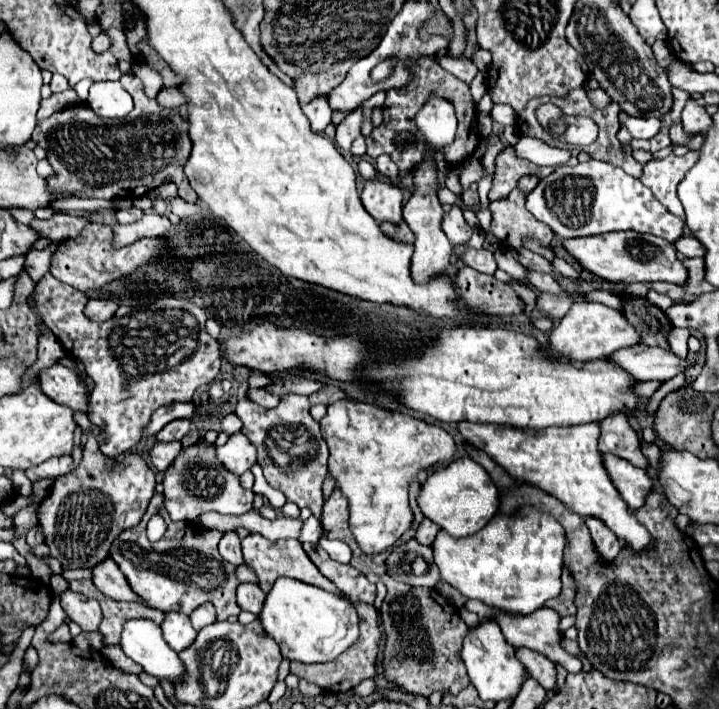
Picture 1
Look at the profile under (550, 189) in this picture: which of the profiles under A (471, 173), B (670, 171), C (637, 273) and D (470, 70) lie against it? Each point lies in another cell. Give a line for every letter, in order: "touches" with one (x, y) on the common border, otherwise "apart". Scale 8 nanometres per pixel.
A: apart
B: touches (658, 200)
C: touches (623, 230)
D: apart

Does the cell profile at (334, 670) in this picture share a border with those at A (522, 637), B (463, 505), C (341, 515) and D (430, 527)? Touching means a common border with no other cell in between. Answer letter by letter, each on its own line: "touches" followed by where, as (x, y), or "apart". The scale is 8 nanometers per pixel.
A: apart
B: apart
C: touches (379, 626)
D: apart

